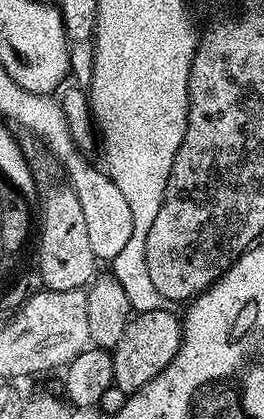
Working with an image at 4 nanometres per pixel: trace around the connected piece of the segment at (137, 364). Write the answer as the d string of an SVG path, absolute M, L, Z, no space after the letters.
M167 309L136 314L122 332L116 348L111 351L114 360L114 386L117 391L121 390L121 395L138 392L143 386L150 384L150 380L154 380L154 376L158 376L158 372L162 372L166 364L170 364L170 360L174 360L180 343L184 341L184 332L181 319L177 315L175 318Z

